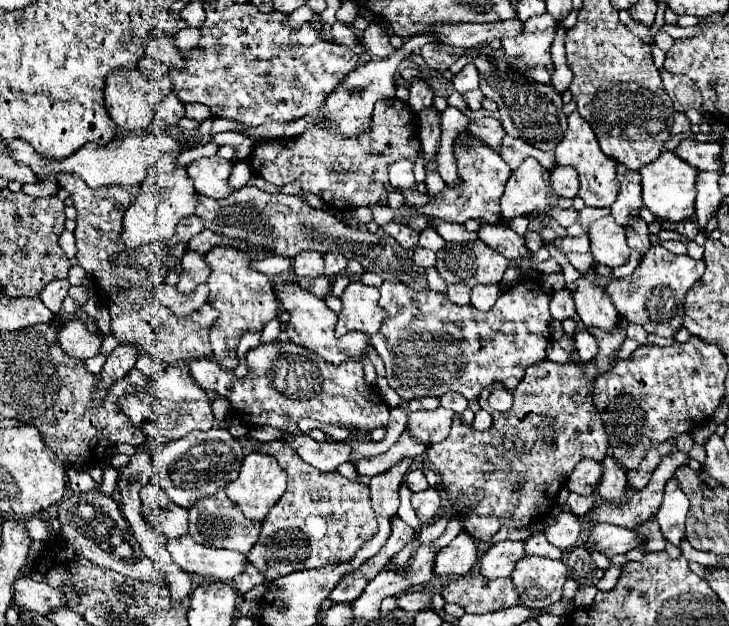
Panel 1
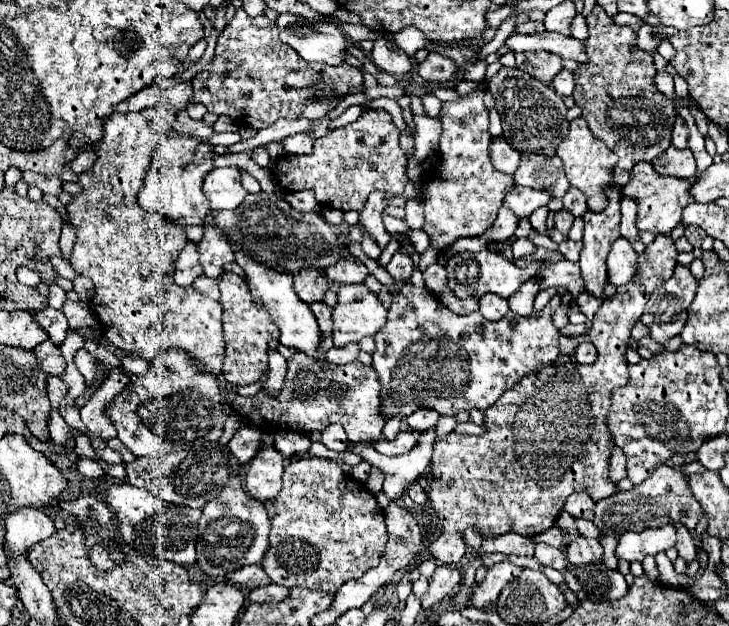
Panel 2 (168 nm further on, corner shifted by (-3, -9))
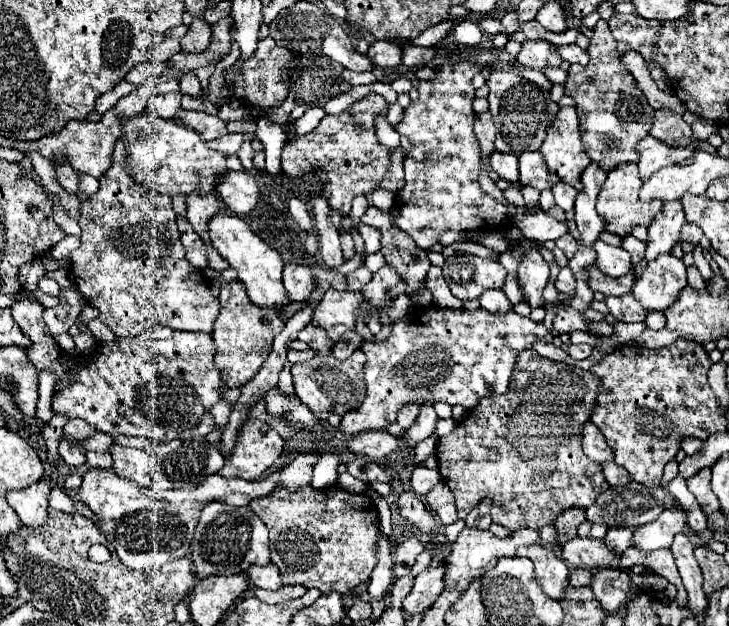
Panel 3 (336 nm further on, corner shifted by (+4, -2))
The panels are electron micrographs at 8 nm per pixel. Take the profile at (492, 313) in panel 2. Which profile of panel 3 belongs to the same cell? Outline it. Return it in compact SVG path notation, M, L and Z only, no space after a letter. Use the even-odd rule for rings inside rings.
M485 290L479 300L481 300L481 308L485 308L491 314L503 314L513 308L513 304L505 298L501 290Z

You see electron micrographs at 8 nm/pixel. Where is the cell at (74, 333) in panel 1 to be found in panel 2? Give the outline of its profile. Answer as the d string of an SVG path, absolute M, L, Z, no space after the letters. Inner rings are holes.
M50 339L40 343L36 349L36 361L38 361L38 367L48 373L48 375L62 375L64 369L66 369L66 359L62 357L60 353L60 347L54 345Z

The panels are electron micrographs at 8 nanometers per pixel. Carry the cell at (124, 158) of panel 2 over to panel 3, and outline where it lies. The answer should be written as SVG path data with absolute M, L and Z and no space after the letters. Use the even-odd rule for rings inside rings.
M119 138L115 142L111 166L99 178L99 190L81 202L81 246L69 254L71 276L87 304L99 310L99 320L119 338L137 336L151 324L169 326L173 330L211 334L213 322L219 314L219 302L207 286L207 280L201 276L201 270L193 268L185 258L185 248L179 240L177 216L171 208L171 198L161 196L153 188L147 190L129 178L125 170L127 154L121 152L121 144L123 140Z

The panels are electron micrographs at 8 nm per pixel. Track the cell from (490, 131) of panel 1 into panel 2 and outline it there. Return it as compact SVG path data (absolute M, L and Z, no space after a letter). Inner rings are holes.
M498 137L490 145L490 157L492 157L494 169L502 171L506 175L514 175L514 171L518 169L518 163L520 163L520 153L514 151L502 137Z

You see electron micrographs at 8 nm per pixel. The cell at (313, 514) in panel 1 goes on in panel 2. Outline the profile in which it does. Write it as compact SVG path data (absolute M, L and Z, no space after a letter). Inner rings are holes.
M304 457L290 463L282 477L282 491L276 499L264 503L272 521L270 549L264 557L264 571L276 585L284 587L308 587L334 593L342 583L360 579L368 569L378 565L378 559L388 541L384 509L376 497L350 475L344 475L340 463L320 457Z

